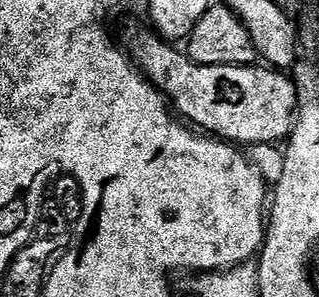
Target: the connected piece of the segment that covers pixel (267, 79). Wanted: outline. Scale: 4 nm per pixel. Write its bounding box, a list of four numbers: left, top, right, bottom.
[124,25,297,145]

